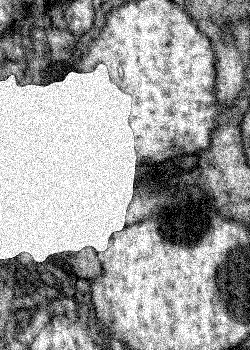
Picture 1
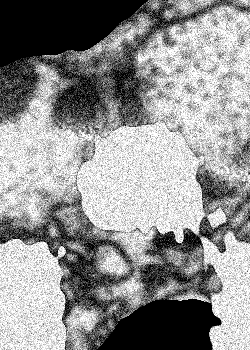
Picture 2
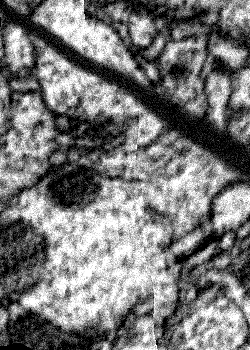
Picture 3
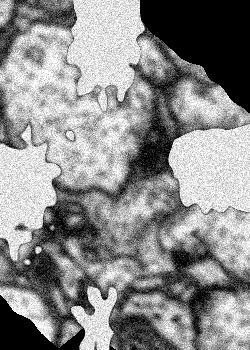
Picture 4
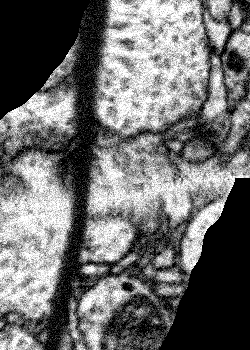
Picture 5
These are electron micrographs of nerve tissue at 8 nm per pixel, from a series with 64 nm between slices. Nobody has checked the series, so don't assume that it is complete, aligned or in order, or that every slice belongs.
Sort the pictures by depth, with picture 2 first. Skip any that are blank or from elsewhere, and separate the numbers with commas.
2, 1, 3, 5, 4

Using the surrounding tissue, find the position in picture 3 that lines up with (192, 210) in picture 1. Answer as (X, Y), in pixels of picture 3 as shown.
(64, 173)

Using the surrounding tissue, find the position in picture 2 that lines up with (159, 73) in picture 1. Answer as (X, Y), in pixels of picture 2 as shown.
(220, 63)

